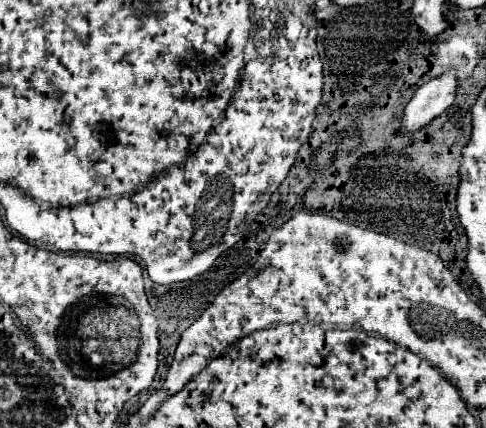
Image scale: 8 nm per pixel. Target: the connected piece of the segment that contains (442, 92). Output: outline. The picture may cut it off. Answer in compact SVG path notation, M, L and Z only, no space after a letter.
M453 68L425 82L405 106L403 128L419 130L427 126L433 118L437 118L453 104L455 92L457 92L457 74Z

